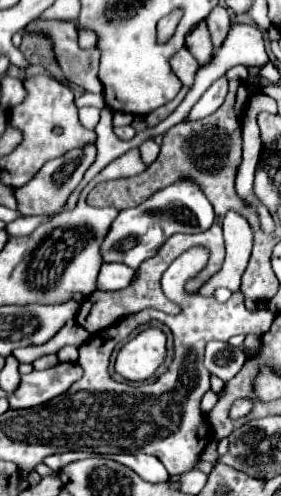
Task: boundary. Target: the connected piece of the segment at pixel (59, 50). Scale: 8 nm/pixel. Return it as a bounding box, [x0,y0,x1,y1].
[26,20,102,92]

